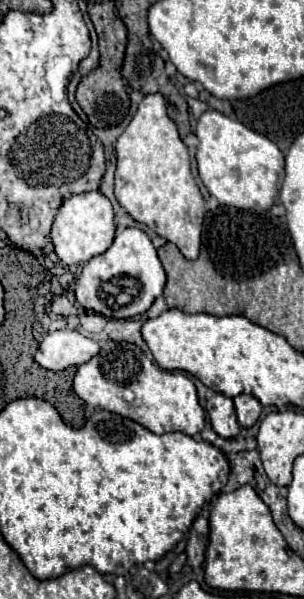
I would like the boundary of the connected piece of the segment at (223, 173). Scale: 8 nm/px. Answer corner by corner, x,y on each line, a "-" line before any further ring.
208,110
200,116
196,136
198,174
220,204
254,212
264,212
274,204
284,178
284,154
272,140
246,128
242,122
230,120
218,110

